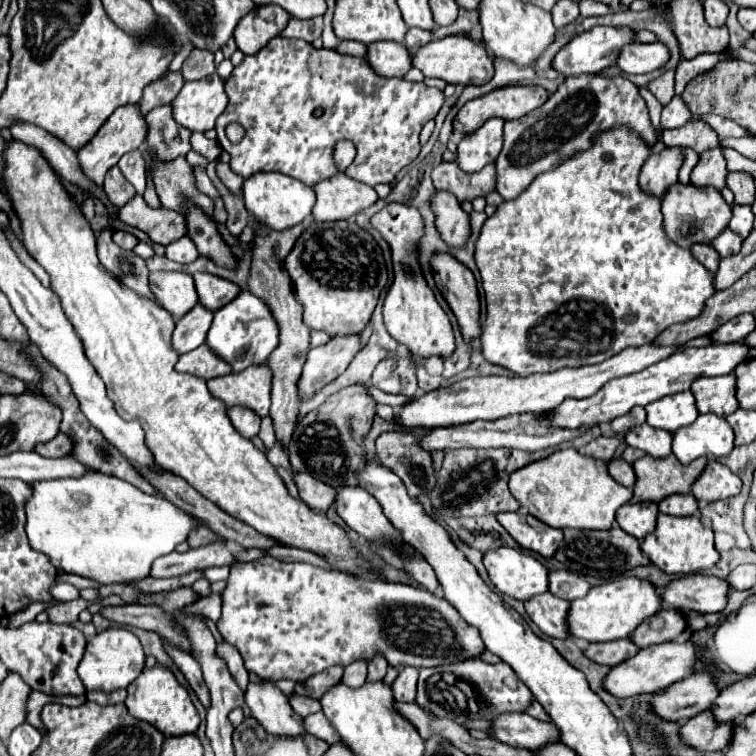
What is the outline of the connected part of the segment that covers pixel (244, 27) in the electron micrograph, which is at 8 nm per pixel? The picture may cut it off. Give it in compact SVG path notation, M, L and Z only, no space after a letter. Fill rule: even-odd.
M262 5L250 11L236 25L234 39L244 55L254 55L268 45L270 39L278 37L288 25L290 15L276 5Z

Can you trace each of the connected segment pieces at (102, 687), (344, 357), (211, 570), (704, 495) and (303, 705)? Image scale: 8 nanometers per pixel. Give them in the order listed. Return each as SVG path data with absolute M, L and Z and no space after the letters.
M110 627L102 633L98 633L94 639L88 641L84 657L78 667L78 675L88 691L116 691L122 687L128 687L144 669L146 655L142 651L142 645L134 633L122 627Z
M358 335L332 337L326 345L310 349L298 383L300 397L302 399L312 397L326 383L330 383L340 373L344 373L344 369L360 351L362 351L362 343Z
M224 565L224 567L208 567L204 571L204 575L206 575L208 581L222 581L222 579L228 579L228 571L230 571L228 565Z
M710 459L704 473L692 485L692 495L704 501L718 501L740 493L740 489L742 481L728 467Z
M298 693L290 697L290 705L298 715L310 715L310 713L322 709L316 699L310 699L310 697L304 697L304 695L298 695Z

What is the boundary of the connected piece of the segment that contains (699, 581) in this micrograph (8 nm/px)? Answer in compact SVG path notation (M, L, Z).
M686 575L664 587L662 603L682 613L718 613L726 607L728 591L730 585L724 579L706 575Z

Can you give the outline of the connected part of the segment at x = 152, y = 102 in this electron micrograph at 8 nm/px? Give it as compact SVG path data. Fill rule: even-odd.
M170 73L168 77L158 79L156 83L148 85L140 99L140 113L148 115L148 111L152 111L154 107L170 103L180 93L182 85L184 85L184 79L180 73Z

